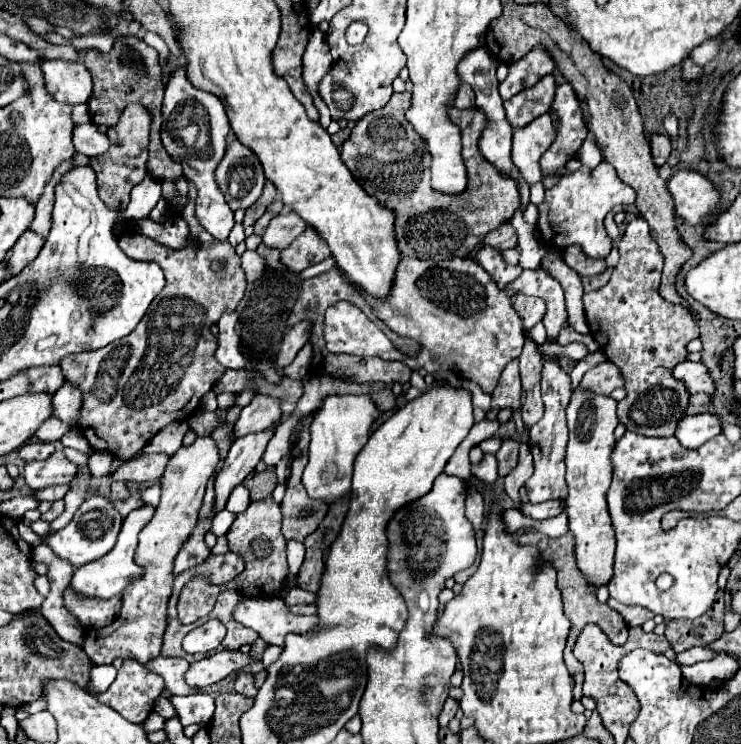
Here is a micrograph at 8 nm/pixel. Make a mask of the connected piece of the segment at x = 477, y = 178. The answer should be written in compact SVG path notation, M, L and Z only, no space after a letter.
M399 92L391 96L385 108L363 116L341 146L341 158L363 190L395 214L395 238L403 256L419 260L469 258L491 230L509 222L519 210L521 198L517 184L503 178L477 150L477 140L487 124L483 112L477 108L453 108L451 118L463 132L463 160L467 166L469 184L459 196L433 192L431 170L427 158L423 158L421 140L405 120L409 102L411 92Z

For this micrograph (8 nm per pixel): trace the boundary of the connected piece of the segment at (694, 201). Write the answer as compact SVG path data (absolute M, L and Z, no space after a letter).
M677 170L667 180L675 214L689 224L697 224L709 212L719 210L719 192L713 188L715 186L695 170Z

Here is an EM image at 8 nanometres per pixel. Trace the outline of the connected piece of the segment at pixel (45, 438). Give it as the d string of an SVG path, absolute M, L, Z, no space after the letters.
M53 416L53 418L45 420L45 422L37 428L35 436L37 436L41 442L57 442L67 430L69 430L69 426L63 424L59 418Z

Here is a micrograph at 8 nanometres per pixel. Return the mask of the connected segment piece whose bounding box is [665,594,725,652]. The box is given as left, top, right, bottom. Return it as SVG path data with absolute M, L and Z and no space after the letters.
M719 594L715 604L697 620L675 620L667 622L665 636L675 652L689 650L693 646L707 646L723 634L723 612L725 602Z

